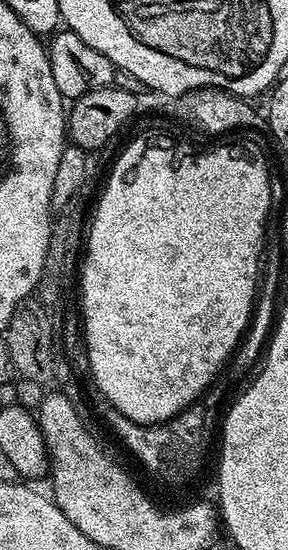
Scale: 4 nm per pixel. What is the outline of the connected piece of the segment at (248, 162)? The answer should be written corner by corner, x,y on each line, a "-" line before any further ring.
136,136
120,152
104,193
96,204
86,228
86,251
82,256
80,300
84,303
82,333
87,344
90,377
96,388
126,418
138,424
160,424
174,418
197,403
196,399
216,380
232,351
240,344
248,323
252,320
252,307
256,304
256,275
260,272
260,251
264,248
264,227
268,224
268,211
272,208
272,176
268,164
256,152
247,152
236,144
220,144
195,156
168,136

